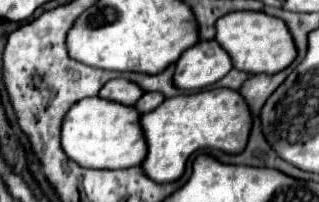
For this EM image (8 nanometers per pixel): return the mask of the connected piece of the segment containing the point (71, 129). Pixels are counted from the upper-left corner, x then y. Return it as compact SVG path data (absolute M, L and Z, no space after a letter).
M84 98L66 112L62 120L62 150L82 168L118 170L130 168L144 160L144 136L140 136L140 114L130 106L112 104L108 100Z

